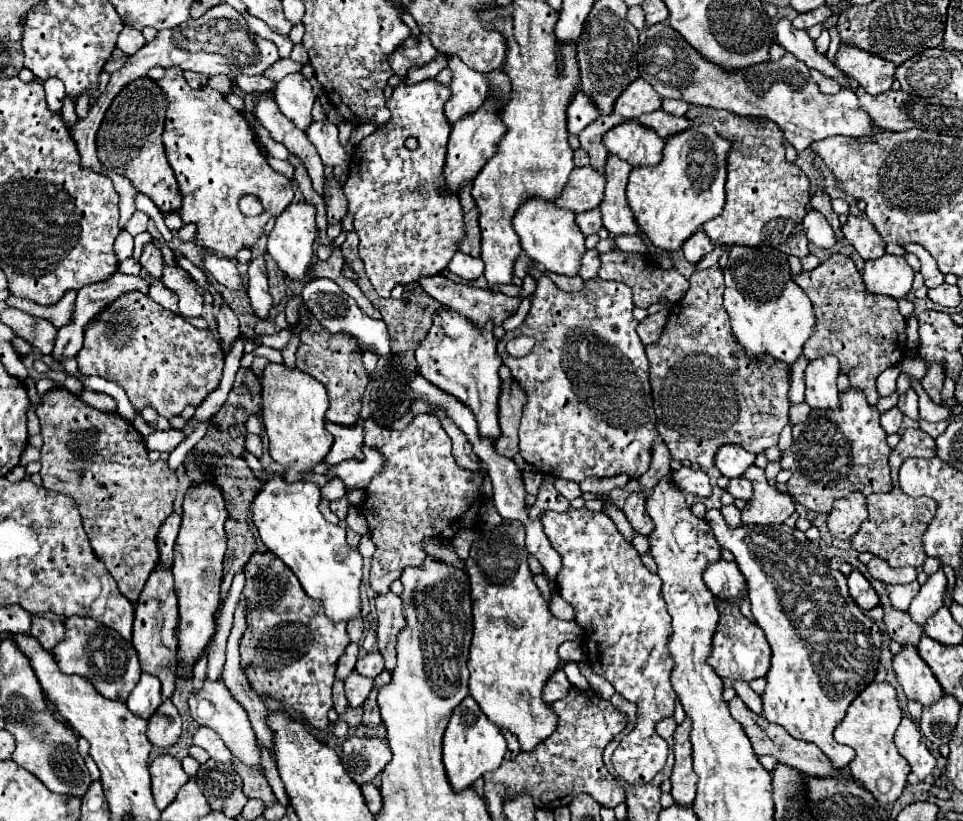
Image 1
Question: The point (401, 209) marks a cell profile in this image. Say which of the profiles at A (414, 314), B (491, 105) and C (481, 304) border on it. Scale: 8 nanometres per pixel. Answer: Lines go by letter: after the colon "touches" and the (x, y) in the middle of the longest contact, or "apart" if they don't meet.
A: touches (365, 269)
B: touches (443, 165)
C: touches (427, 275)

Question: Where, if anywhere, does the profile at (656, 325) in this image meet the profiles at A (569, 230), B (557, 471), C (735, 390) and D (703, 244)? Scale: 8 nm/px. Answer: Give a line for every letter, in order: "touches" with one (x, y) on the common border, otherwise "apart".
A: apart
B: touches (638, 335)
C: touches (662, 329)
D: apart

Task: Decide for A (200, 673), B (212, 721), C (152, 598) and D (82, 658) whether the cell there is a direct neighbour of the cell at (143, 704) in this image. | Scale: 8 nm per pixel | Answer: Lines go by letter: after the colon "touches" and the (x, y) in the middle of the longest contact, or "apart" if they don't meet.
A: apart
B: apart
C: touches (158, 681)
D: touches (133, 687)

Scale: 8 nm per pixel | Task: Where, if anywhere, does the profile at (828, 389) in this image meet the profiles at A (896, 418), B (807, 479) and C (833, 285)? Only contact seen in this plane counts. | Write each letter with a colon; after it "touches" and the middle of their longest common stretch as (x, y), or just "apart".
A: apart
B: touches (829, 408)
C: touches (833, 356)

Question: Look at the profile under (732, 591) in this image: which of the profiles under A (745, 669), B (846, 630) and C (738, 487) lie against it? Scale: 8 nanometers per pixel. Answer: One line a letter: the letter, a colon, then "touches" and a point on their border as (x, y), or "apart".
A: touches (727, 600)
B: touches (741, 574)
C: apart

